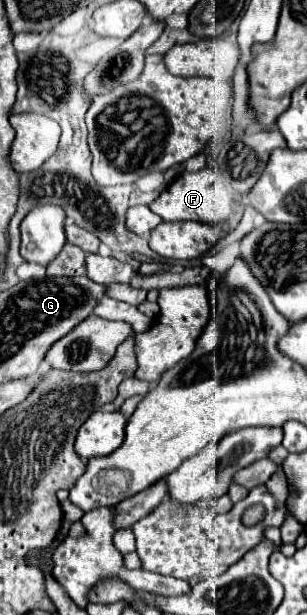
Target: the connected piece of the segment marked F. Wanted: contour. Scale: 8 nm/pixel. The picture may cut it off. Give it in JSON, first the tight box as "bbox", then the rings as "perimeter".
{"bbox":[150,167,234,225],"perimeter":[[[208,167],[200,171],[184,171],[160,197],[150,205],[164,221],[200,221],[218,225],[226,221],[234,209],[234,193],[222,183],[220,175]]]}

